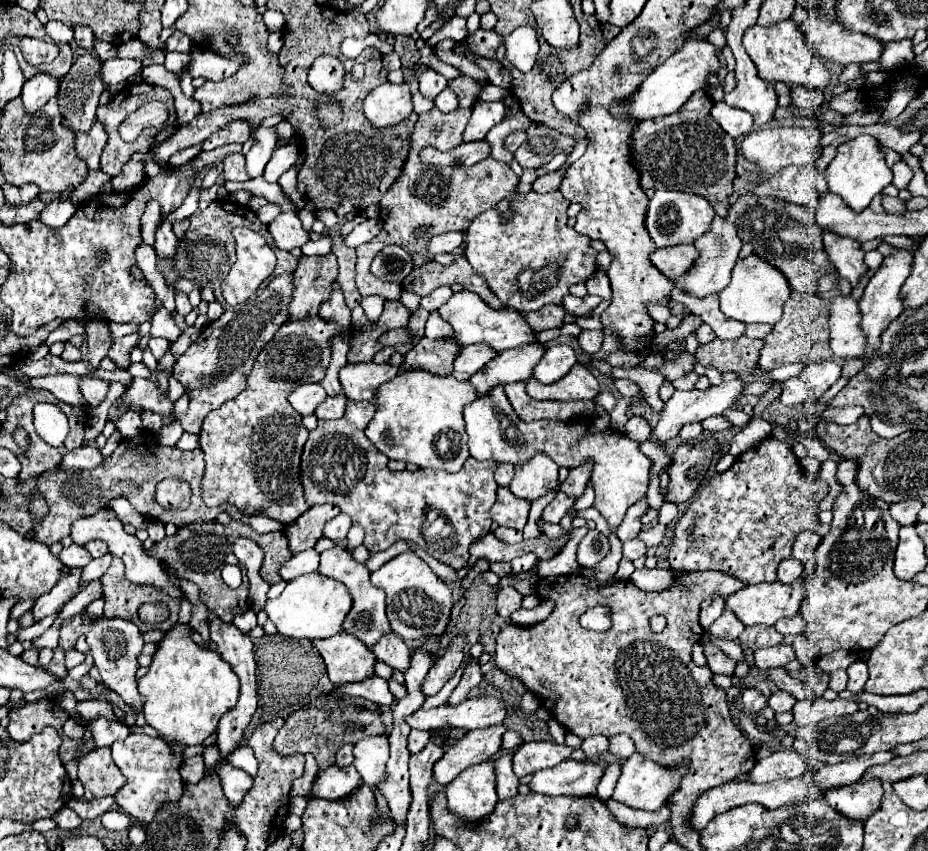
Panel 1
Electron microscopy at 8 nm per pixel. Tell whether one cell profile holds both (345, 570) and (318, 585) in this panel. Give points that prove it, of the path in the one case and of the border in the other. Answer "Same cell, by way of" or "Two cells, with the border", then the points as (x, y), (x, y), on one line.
Two cells, with the border (317, 572), (322, 576), (341, 582), (345, 589), (348, 589), (351, 596), (352, 605), (348, 615), (344, 618), (344, 622), (342, 622), (342, 631)

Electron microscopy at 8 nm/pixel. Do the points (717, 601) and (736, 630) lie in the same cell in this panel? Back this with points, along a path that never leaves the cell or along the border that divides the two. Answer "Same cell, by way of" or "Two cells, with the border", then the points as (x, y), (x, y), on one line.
Two cells, with the border (707, 630), (721, 616), (721, 613), (725, 609)

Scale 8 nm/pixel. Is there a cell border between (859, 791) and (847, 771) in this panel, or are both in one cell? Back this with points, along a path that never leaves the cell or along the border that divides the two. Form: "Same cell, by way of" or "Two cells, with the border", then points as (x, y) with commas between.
Two cells, with the border (825, 799), (825, 793), (830, 788), (838, 786), (848, 786), (848, 784), (859, 782), (862, 779)

